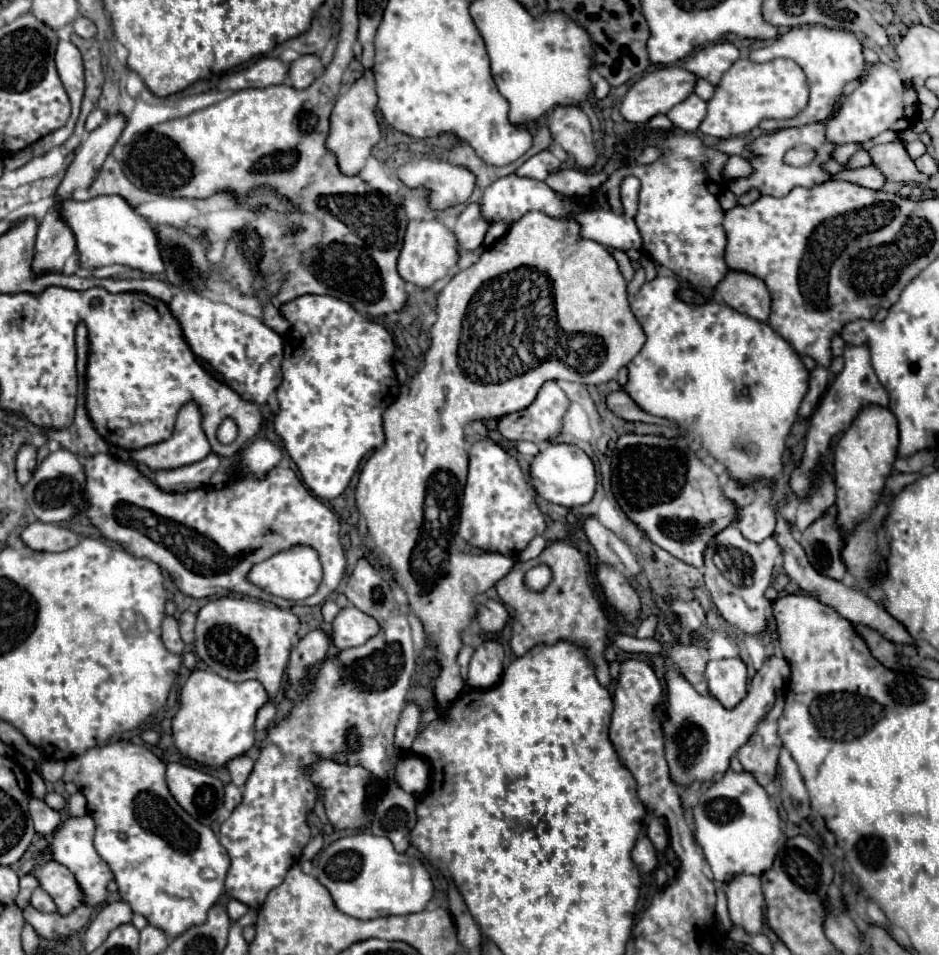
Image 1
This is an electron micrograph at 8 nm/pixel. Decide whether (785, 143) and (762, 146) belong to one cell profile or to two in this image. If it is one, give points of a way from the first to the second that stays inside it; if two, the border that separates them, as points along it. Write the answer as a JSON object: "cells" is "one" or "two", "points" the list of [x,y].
{"cells":"one","points":[[763,149]]}

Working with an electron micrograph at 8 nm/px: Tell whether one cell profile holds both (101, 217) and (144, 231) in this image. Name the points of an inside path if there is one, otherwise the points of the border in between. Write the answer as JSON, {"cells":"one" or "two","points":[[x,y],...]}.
{"cells":"one","points":[[123,223]]}

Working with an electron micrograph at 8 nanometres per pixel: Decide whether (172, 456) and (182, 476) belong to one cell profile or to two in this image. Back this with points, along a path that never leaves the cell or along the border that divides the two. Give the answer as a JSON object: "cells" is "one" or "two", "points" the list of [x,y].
{"cells":"two","points":[[146,465],[152,470],[176,469],[177,467],[197,463],[197,461],[201,461],[204,458]]}

